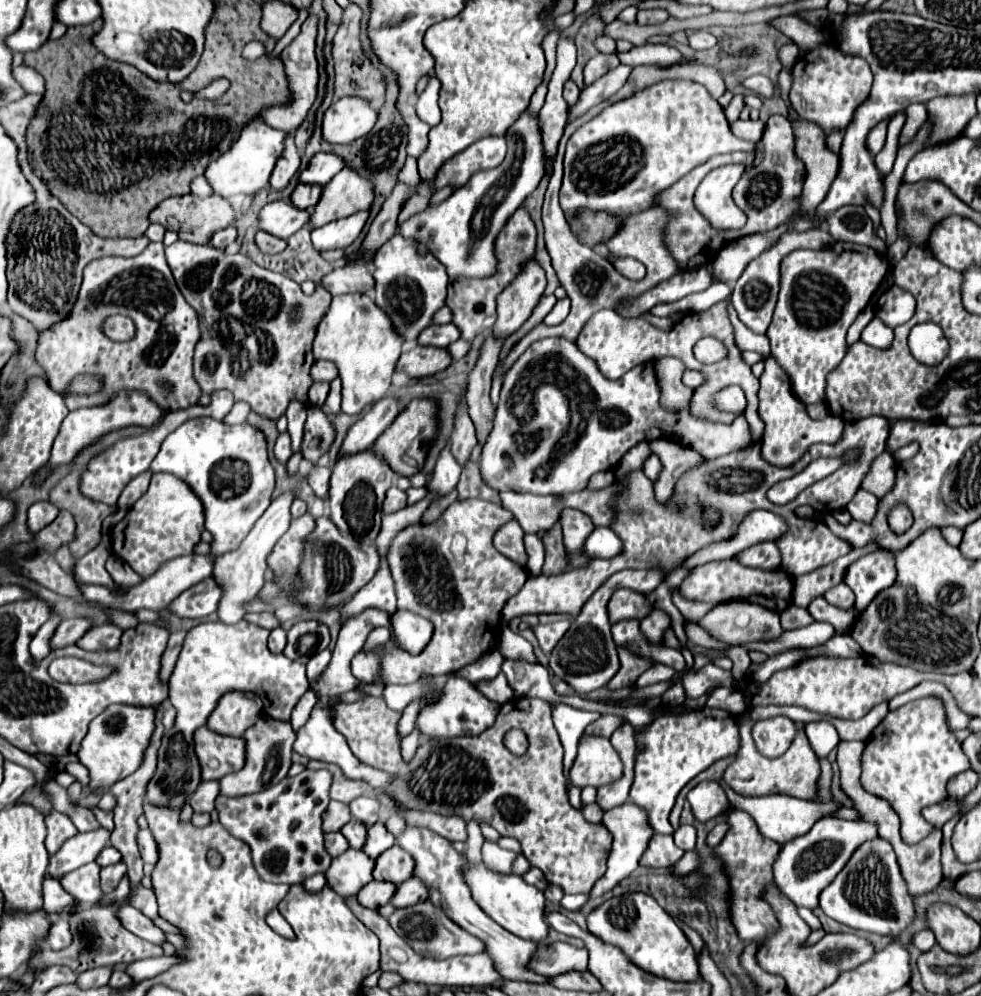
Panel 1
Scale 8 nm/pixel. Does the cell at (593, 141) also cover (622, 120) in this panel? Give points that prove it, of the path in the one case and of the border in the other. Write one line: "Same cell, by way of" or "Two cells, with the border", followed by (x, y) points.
Same cell, by way of (606, 127)

